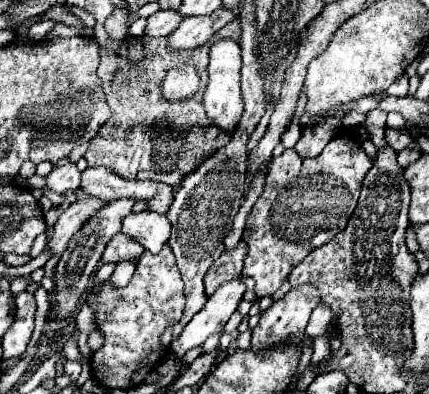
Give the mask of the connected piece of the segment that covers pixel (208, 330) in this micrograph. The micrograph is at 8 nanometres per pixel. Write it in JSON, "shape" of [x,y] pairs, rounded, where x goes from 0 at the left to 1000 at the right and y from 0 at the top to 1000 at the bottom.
{"shape":[[[548,703],[506,728],[506,739],[483,759],[473,784],[436,820],[422,855],[399,871],[399,906],[427,906],[441,886],[473,876],[487,850],[515,845],[534,805],[552,789],[566,744],[576,739],[562,703]]]}

